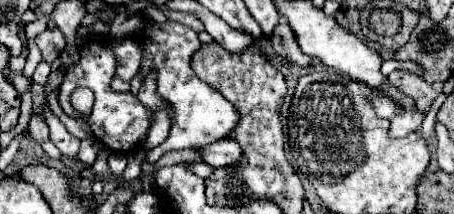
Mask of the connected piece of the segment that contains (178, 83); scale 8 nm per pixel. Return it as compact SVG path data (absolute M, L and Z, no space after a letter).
M168 20L164 26L156 26L156 34L138 36L138 42L144 50L142 78L152 68L156 68L158 70L158 94L174 106L174 122L170 128L170 136L158 147L148 151L145 161L155 163L168 150L182 150L182 148L194 150L200 146L208 146L216 140L230 138L238 126L240 112L234 108L232 102L228 102L226 98L222 98L222 94L210 88L210 84L204 84L190 68L190 56L198 50L198 44L200 44L198 34L188 26Z

